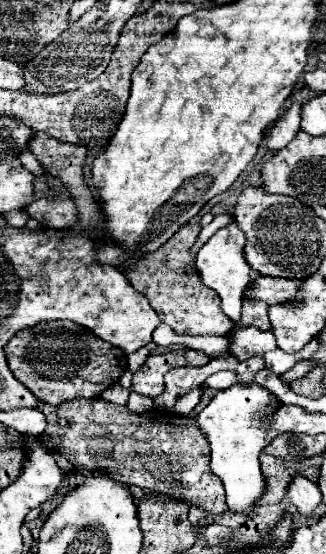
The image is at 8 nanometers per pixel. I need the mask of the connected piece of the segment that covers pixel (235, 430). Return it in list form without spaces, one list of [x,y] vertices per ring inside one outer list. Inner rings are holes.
[[[256,382],[248,386],[234,384],[228,390],[218,392],[196,418],[200,430],[210,442],[210,467],[226,488],[226,504],[244,514],[250,514],[254,502],[264,494],[264,478],[260,472],[258,456],[264,448],[264,434],[270,430],[274,414],[274,410],[268,412],[268,398],[270,392]],[[262,414],[266,414],[264,420],[258,418]]]

